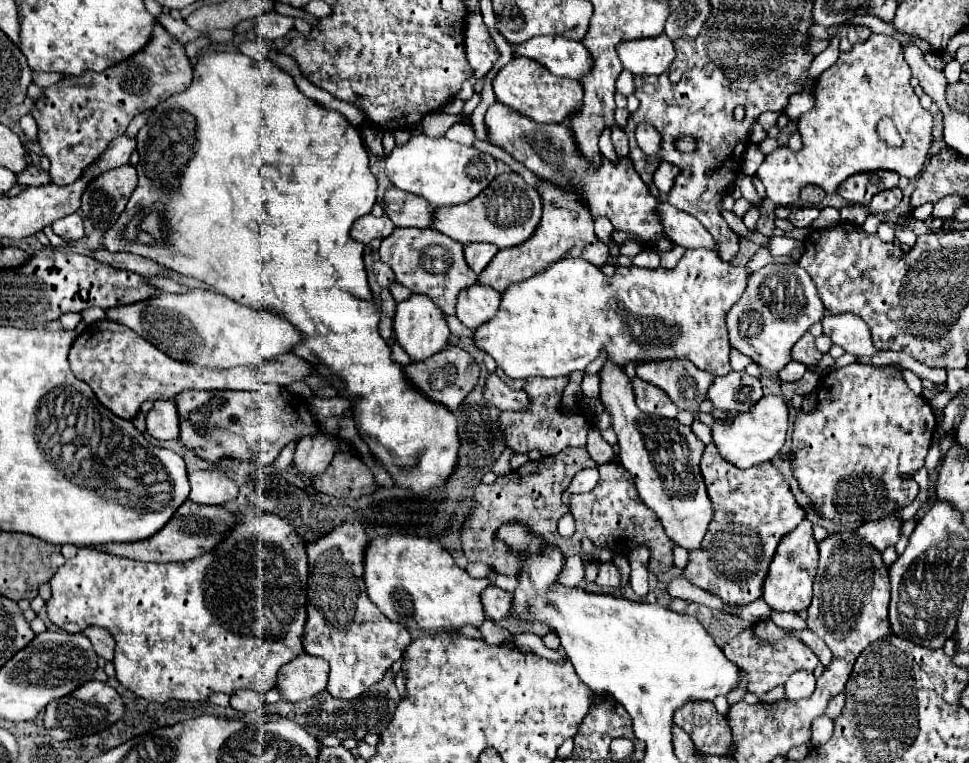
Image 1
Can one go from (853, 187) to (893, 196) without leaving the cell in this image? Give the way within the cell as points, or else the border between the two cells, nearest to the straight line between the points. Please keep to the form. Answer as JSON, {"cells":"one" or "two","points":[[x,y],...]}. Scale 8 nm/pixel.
{"cells":"two","points":[[868,206],[871,202],[871,199],[876,194],[878,194],[879,191],[890,190],[894,187],[898,187]]}

